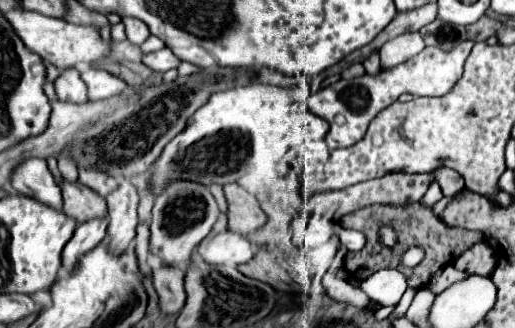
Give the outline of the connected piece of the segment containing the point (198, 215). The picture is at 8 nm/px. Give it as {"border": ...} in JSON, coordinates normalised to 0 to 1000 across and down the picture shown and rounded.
{"border":[[[363,549],[332,555],[301,604],[297,665],[289,689],[293,774],[305,780],[317,811],[355,811],[367,793],[379,750],[386,750],[386,738],[410,707],[414,683],[421,677],[421,652],[425,634],[402,567],[383,555],[363,555]]]}

